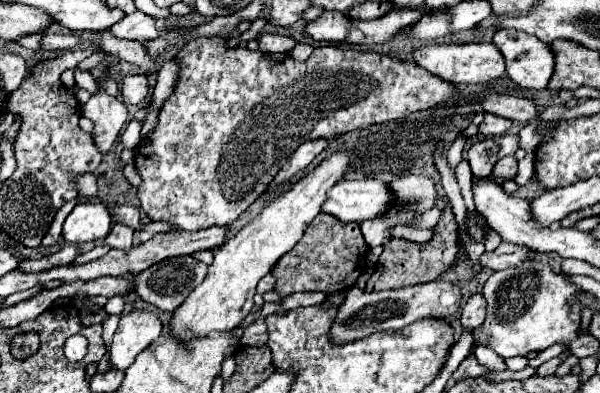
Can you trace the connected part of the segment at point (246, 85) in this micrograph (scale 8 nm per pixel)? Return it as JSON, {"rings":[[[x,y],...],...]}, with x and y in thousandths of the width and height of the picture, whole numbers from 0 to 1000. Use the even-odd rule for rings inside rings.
{"rings":[[[367,94],[332,97],[325,104],[315,104],[295,140],[292,150],[298,160],[298,201],[292,211],[292,232],[282,242],[282,252],[275,257],[268,288],[265,288],[265,308],[262,323],[255,333],[255,344],[248,349],[248,359],[235,359],[225,374],[225,430],[235,445],[235,471],[232,471],[232,517],[235,532],[242,537],[242,547],[252,562],[275,562],[282,573],[292,573],[298,583],[308,588],[328,588],[328,583],[342,583],[352,573],[375,573],[392,562],[432,496],[438,496],[438,486],[445,481],[445,461],[452,461],[452,450],[458,445],[458,435],[468,430],[472,410],[478,410],[478,399],[505,364],[512,359],[525,359],[525,354],[555,354],[568,338],[578,338],[585,328],[602,328],[622,313],[642,313],[642,308],[655,308],[655,303],[668,303],[678,298],[682,288],[702,282],[702,277],[718,277],[738,257],[752,252],[752,237],[758,232],[758,221],[745,206],[738,206],[735,196],[718,191],[712,176],[698,170],[692,155],[665,155],[665,150],[652,150],[645,140],[632,140],[632,135],[605,135],[605,130],[588,130],[588,125],[572,125],[562,115],[542,115],[542,120],[528,120],[522,130],[522,155],[493,155],[482,135],[438,135],[438,130],[418,130],[412,122],[393,120],[382,125],[377,120],[377,102]],[[368,130],[368,155],[362,150]]]}

